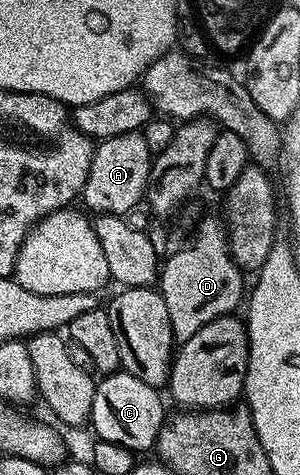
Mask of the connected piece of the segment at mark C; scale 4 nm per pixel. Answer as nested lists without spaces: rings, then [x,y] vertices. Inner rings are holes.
[[[123,370],[109,372],[97,383],[90,428],[97,432],[95,435],[99,439],[118,442],[118,446],[126,446],[137,454],[143,454],[147,448],[155,449],[160,427],[166,419],[160,395],[157,389],[146,386],[142,378],[134,378],[134,374]]]

